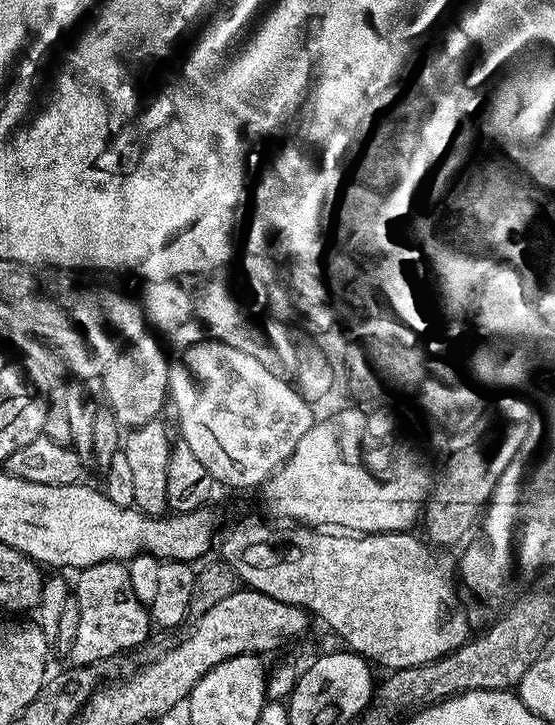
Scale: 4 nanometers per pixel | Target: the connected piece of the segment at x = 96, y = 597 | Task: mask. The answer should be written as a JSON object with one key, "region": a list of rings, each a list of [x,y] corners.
{"region":[[[119,560],[98,562],[89,568],[79,569],[75,576],[74,595],[80,604],[80,613],[78,634],[70,649],[73,665],[111,660],[121,654],[131,653],[149,639],[150,612],[138,594],[134,594],[134,586],[130,586],[127,563]]]}

